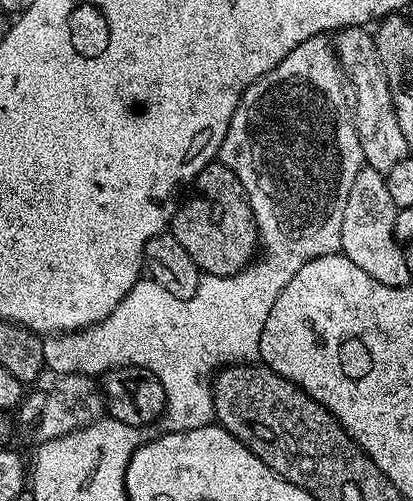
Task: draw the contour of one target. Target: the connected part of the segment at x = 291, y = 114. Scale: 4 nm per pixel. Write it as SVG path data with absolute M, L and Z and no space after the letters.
M326 35L315 36L312 40L301 42L301 46L297 46L285 58L281 58L281 62L277 62L277 66L273 66L273 70L269 70L260 80L253 82L253 86L245 89L243 97L239 99L237 110L231 115L229 130L225 134L222 148L219 149L218 159L229 170L233 170L233 174L239 179L244 192L247 193L247 201L253 210L253 218L259 231L261 251L247 267L237 274L232 276L204 275L197 286L197 294L193 294L193 298L188 300L170 299L160 284L156 284L150 278L141 278L135 283L133 290L129 290L129 294L125 294L125 298L121 298L121 302L113 312L93 327L85 328L81 332L48 335L43 340L44 365L50 371L52 368L55 374L79 374L84 370L91 374L99 374L107 372L111 368L144 368L157 377L165 390L167 411L161 417L161 424L164 424L162 427L166 431L188 432L189 430L204 428L206 424L212 423L215 420L215 407L213 406L209 381L212 379L213 373L232 364L252 363L259 354L261 330L265 330L265 318L269 318L269 310L273 310L273 306L277 302L277 294L281 294L281 290L285 290L289 278L293 278L293 274L297 274L297 270L301 270L301 266L305 266L305 262L309 262L313 258L328 256L334 252L339 252L341 249L341 214L345 210L345 202L349 202L349 189L353 186L353 178L357 178L357 174L365 166L361 142L357 138L355 121L351 118L348 101L347 104L343 101L343 92L345 96L343 70L339 67L339 59L335 56L332 41Z

